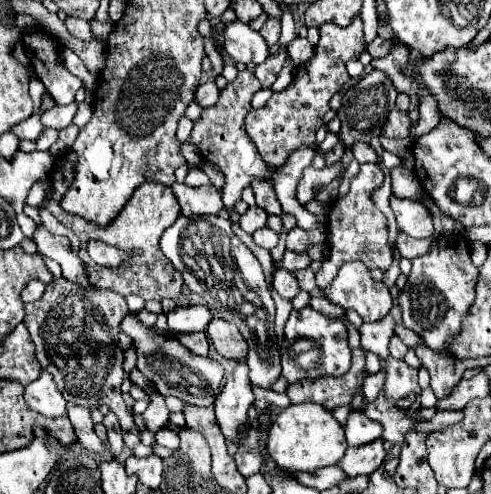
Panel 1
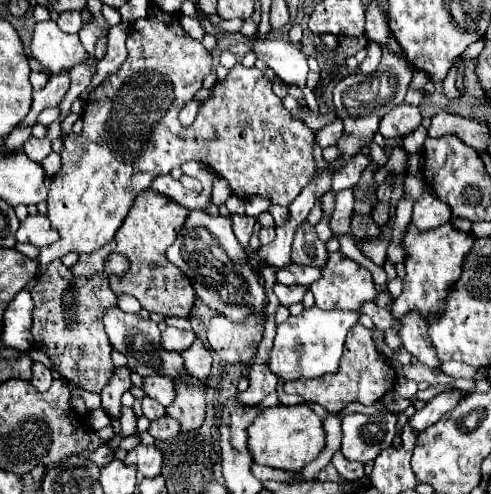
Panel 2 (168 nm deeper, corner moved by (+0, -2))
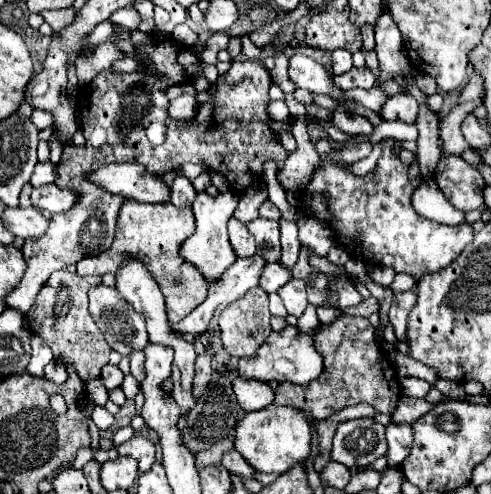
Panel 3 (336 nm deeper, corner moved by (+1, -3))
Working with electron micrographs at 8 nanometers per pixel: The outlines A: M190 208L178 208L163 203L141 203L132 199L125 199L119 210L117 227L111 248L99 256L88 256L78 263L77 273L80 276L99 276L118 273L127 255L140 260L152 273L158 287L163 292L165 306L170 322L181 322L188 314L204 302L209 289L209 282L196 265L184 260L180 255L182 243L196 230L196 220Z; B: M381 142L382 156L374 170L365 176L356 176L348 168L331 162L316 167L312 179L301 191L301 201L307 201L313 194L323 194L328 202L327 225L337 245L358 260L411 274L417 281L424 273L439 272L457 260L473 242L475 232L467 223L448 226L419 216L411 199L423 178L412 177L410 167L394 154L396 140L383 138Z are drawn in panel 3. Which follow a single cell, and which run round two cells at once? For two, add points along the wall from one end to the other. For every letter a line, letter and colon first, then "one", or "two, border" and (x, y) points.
A: one
B: one

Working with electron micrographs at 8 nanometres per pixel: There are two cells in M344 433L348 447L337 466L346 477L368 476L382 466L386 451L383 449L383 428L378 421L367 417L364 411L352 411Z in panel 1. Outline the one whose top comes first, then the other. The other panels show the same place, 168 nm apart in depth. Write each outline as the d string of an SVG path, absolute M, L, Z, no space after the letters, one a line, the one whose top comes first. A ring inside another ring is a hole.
M355 410L346 420L344 433L348 447L360 447L382 439L383 428L378 421L367 417L364 411Z
M376 439L368 445L347 447L345 456L338 461L337 466L348 478L368 476L382 466L386 451L383 449L382 439Z

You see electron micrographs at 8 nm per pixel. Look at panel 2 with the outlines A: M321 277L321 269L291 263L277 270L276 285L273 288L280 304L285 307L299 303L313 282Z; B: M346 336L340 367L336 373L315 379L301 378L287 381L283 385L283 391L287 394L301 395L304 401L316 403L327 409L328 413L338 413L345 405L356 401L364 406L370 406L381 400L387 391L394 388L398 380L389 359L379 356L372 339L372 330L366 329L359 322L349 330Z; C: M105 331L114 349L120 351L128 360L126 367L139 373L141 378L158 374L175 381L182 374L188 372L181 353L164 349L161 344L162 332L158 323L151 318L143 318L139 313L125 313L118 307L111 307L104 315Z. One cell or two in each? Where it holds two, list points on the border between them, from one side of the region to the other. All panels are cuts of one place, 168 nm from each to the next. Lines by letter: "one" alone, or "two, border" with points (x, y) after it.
A: two, border (276, 283), (296, 284), (306, 288)
B: one
C: one

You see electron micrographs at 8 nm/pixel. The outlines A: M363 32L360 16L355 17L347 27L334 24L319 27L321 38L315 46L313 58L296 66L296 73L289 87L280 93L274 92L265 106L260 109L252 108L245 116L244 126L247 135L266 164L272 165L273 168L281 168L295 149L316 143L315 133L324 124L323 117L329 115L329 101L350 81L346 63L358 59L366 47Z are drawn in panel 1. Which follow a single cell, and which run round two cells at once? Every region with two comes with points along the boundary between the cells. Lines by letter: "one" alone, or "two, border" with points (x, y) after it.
A: one

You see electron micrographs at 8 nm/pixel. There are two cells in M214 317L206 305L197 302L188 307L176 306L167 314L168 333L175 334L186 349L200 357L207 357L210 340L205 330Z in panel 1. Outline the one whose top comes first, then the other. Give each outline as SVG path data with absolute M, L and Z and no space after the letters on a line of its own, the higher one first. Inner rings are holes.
M195 302L192 306L176 306L174 311L167 314L170 334L197 333L205 331L214 314L206 305Z
M205 331L177 334L177 339L186 349L190 349L200 357L207 357L210 340L208 340L208 334Z

